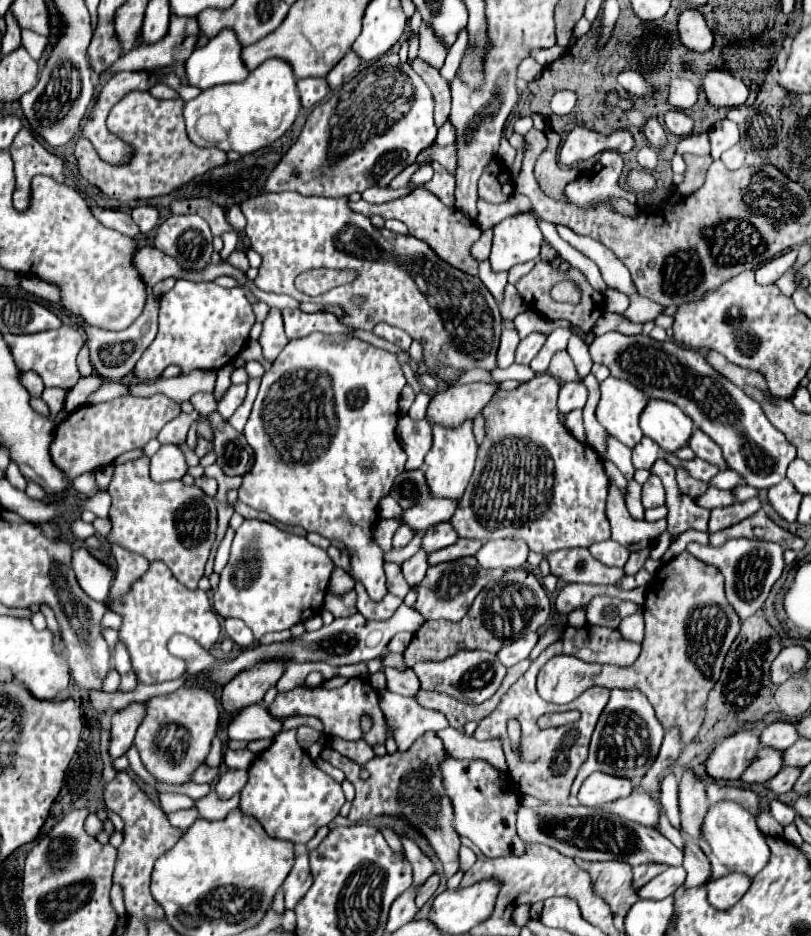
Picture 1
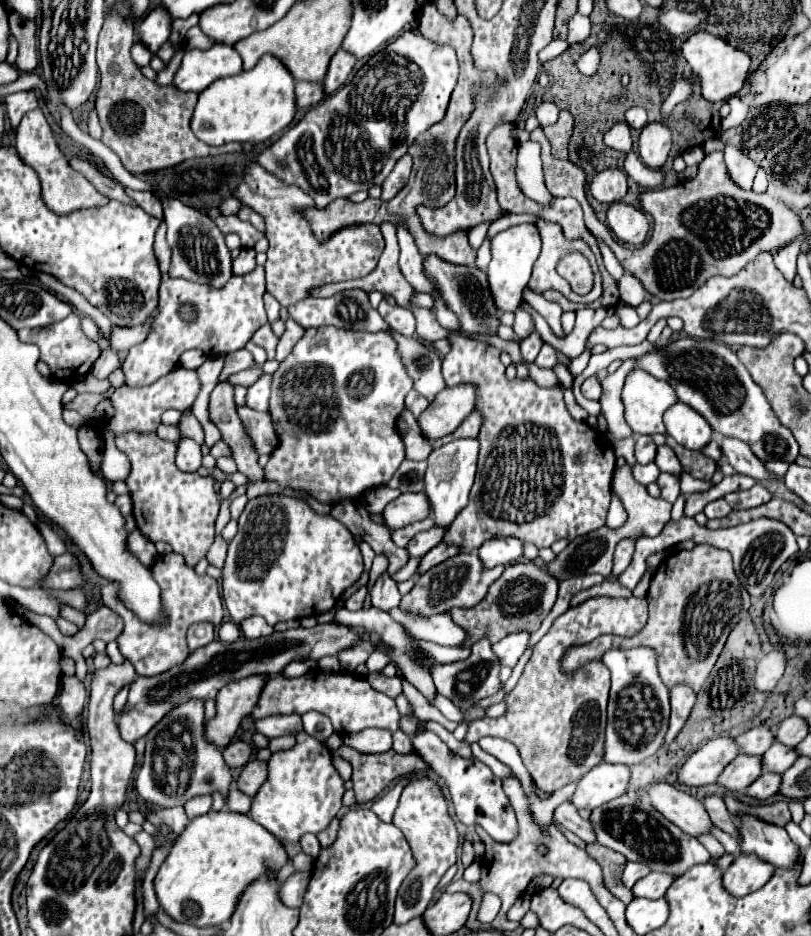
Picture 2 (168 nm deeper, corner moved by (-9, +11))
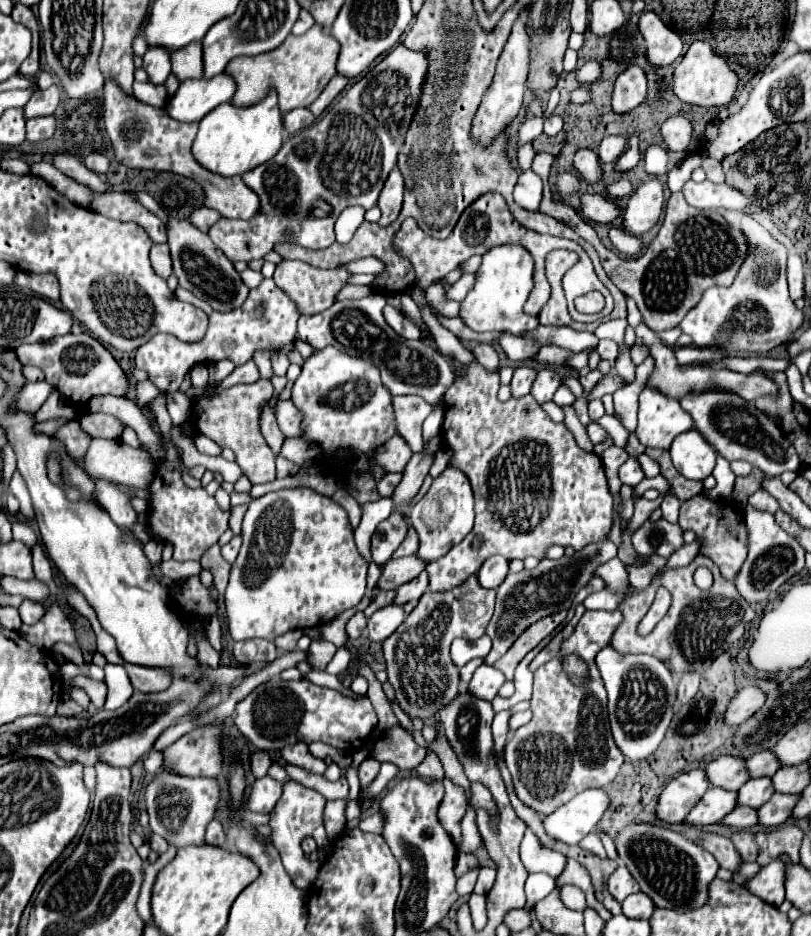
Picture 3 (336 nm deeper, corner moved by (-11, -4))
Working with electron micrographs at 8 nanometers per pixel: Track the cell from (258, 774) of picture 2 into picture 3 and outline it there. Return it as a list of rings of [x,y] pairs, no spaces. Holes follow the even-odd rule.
[[[265,775],[255,781],[247,807],[255,813],[271,813],[275,809],[275,803],[281,799],[281,795],[283,795],[283,783]]]

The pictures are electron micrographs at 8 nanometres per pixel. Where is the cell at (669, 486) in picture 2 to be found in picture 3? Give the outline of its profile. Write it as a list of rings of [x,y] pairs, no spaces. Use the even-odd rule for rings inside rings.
[[[667,495],[661,503],[661,513],[663,513],[663,519],[671,521],[671,523],[677,523],[677,517],[679,517],[679,507],[681,507],[681,501],[673,495]]]

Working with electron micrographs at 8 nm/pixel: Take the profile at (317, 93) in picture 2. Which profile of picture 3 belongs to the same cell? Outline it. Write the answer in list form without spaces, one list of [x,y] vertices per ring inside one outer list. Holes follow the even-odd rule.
[[[293,109],[293,111],[289,111],[289,113],[285,113],[283,115],[285,119],[285,123],[283,123],[283,129],[287,131],[287,133],[297,133],[297,131],[301,131],[301,129],[305,129],[305,127],[309,127],[313,121],[315,121],[315,117],[313,117],[313,113],[309,111],[309,109]]]

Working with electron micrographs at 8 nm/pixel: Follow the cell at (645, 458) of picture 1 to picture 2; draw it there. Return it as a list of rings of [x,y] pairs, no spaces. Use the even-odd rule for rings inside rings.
[[[637,436],[637,442],[635,442],[635,458],[639,464],[649,464],[655,460],[655,454],[657,454],[657,446],[653,442],[651,436]]]

